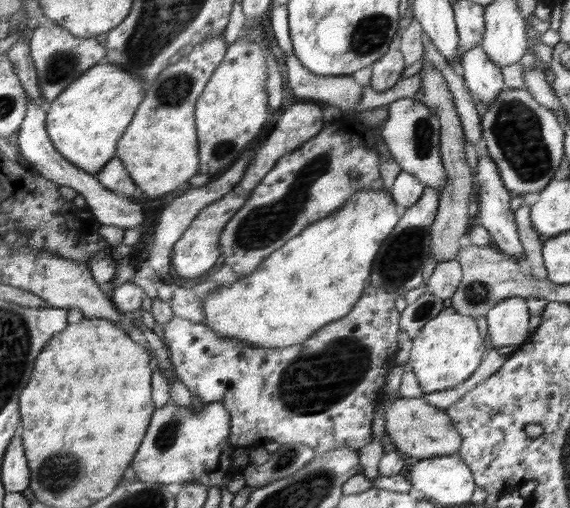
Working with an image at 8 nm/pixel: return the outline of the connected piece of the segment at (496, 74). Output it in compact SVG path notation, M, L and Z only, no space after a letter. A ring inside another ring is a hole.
M481 42L466 52L459 63L463 68L463 81L474 99L479 101L479 111L483 113L504 88L503 72L489 61Z

